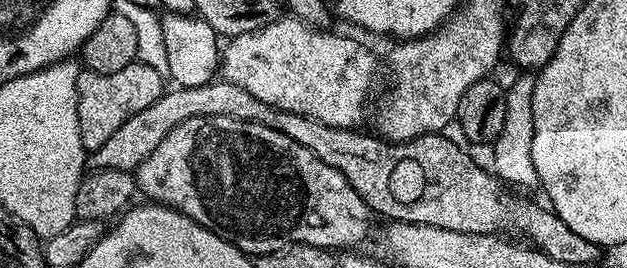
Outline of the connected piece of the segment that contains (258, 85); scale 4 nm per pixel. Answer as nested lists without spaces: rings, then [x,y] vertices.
[[[279,17],[265,27],[254,32],[242,33],[229,38],[223,44],[219,56],[219,74],[223,82],[238,85],[266,101],[266,105],[280,111],[293,111],[306,117],[314,117],[326,125],[349,129],[360,125],[364,119],[364,110],[368,107],[368,94],[376,83],[376,55],[364,43],[351,39],[348,35],[335,35],[332,29],[309,27],[295,17]]]

